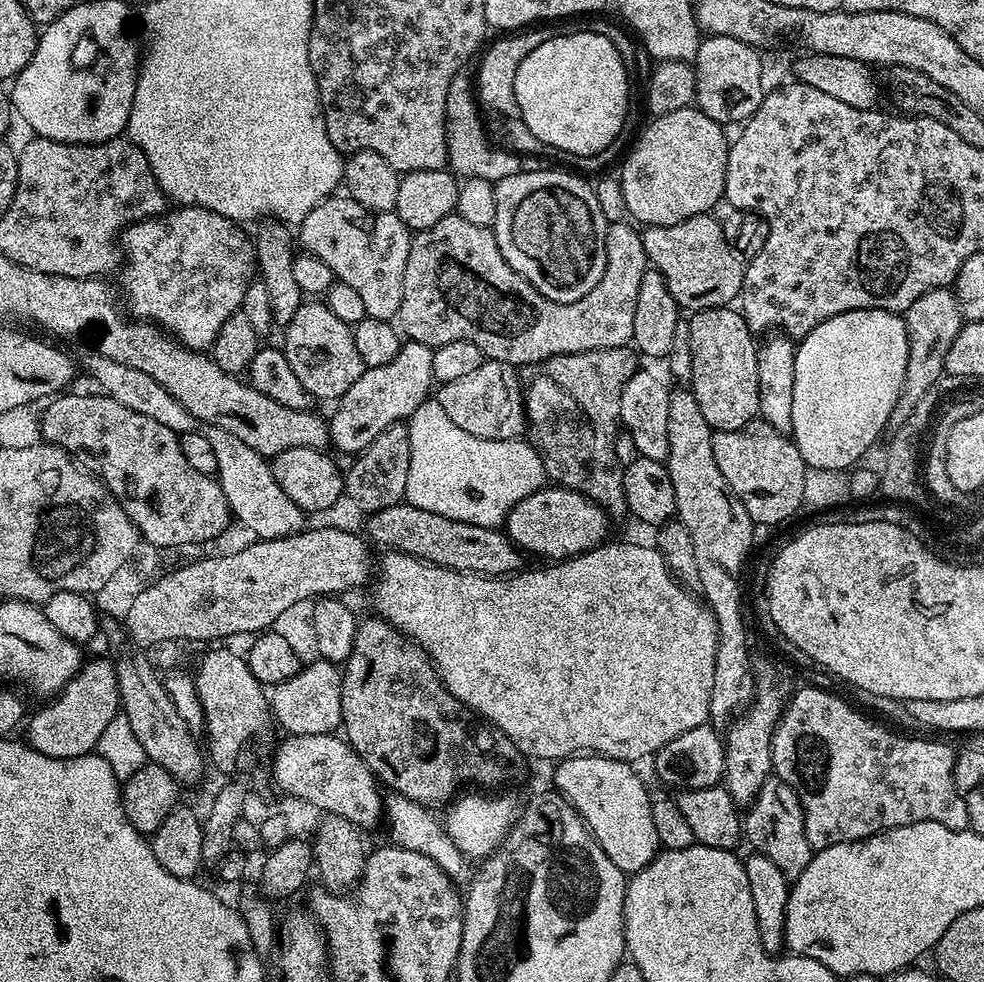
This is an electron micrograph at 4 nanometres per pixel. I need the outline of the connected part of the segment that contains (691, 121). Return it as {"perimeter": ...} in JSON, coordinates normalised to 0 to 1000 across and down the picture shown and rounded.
{"perimeter":[[[706,108],[685,112],[681,116],[673,116],[660,123],[645,140],[646,148],[640,153],[637,152],[633,160],[634,168],[628,175],[633,201],[638,211],[637,219],[650,230],[685,230],[689,226],[697,226],[697,222],[723,217],[724,211],[730,206],[733,207],[736,199],[742,146],[741,140],[736,140],[737,131]]]}

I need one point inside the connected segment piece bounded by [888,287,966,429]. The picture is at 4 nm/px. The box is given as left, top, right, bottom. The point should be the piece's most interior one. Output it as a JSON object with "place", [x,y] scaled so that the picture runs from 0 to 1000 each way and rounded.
{"place":[947,328]}

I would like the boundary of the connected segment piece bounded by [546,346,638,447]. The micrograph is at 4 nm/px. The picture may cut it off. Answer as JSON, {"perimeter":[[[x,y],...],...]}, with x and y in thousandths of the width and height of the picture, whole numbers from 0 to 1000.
{"perimeter":[[[641,353],[609,354],[596,356],[578,363],[565,363],[556,368],[556,382],[562,384],[565,391],[573,391],[577,399],[581,399],[582,412],[593,415],[592,426],[599,436],[610,440],[610,454],[617,455],[625,450],[628,441],[630,410],[632,397],[636,389],[640,389],[642,382],[647,379],[647,359]]]}

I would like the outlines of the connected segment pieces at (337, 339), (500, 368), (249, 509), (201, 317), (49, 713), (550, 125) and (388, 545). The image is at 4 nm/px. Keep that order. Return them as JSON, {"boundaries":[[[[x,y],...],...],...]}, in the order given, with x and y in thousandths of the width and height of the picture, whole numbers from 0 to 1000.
{"boundaries":[[[[309,308],[305,315],[295,324],[295,328],[288,335],[289,364],[295,369],[303,389],[311,393],[311,397],[322,408],[334,407],[340,409],[346,406],[360,389],[364,389],[371,374],[364,355],[360,353],[359,331],[343,324],[339,316],[329,308]]],[[[493,366],[487,375],[482,377],[481,381],[476,381],[471,385],[461,385],[458,389],[447,391],[442,398],[441,406],[449,413],[449,418],[457,426],[457,430],[460,430],[461,434],[468,435],[476,442],[502,449],[527,447],[533,442],[532,438],[535,432],[537,433],[537,426],[533,393],[532,390],[528,391],[525,379],[527,378],[521,371]]],[[[213,432],[206,439],[209,446],[213,446],[213,454],[217,454],[217,463],[222,465],[220,485],[226,495],[226,503],[230,503],[232,517],[241,531],[244,529],[257,542],[257,547],[282,550],[310,541],[311,522],[295,511],[291,499],[283,495],[276,474],[269,464],[262,462],[262,458],[254,458],[246,446],[238,446],[238,442],[234,442],[234,438],[226,438],[226,434]]],[[[179,210],[168,215],[166,220],[142,224],[126,233],[124,297],[128,302],[129,317],[135,323],[162,330],[168,338],[178,342],[190,354],[214,355],[226,328],[245,317],[250,295],[262,277],[257,241],[253,237],[251,240],[244,232],[247,231],[241,225],[226,222],[226,218],[217,218],[217,214]]],[[[93,672],[84,677],[81,683],[78,684],[75,690],[71,690],[71,695],[62,705],[57,706],[56,710],[48,714],[46,721],[41,721],[37,726],[29,728],[26,733],[26,741],[28,737],[28,749],[26,748],[26,756],[35,764],[39,764],[43,768],[47,768],[51,772],[79,772],[80,770],[87,770],[98,766],[98,757],[104,752],[104,747],[108,744],[108,739],[112,739],[112,735],[116,735],[116,731],[123,728],[124,718],[122,716],[122,699],[120,690],[118,689],[118,677],[114,672]]],[[[590,31],[590,33],[577,33],[574,37],[565,35],[557,43],[551,43],[551,47],[547,47],[547,51],[539,51],[539,55],[535,55],[530,67],[526,67],[526,79],[522,79],[522,96],[526,100],[528,120],[533,122],[539,135],[543,136],[543,141],[549,142],[555,149],[565,150],[569,157],[578,155],[578,160],[584,161],[608,157],[610,154],[616,153],[625,143],[631,142],[630,133],[632,132],[633,120],[636,119],[637,102],[640,97],[638,87],[640,87],[640,80],[624,44],[620,43],[619,39],[613,38],[612,35]]],[[[408,511],[392,519],[382,520],[373,526],[373,547],[391,559],[415,563],[436,574],[466,582],[482,582],[488,586],[512,587],[527,581],[532,565],[520,553],[515,543],[504,538],[482,536],[481,533],[465,532],[450,527],[428,516]]]]}

